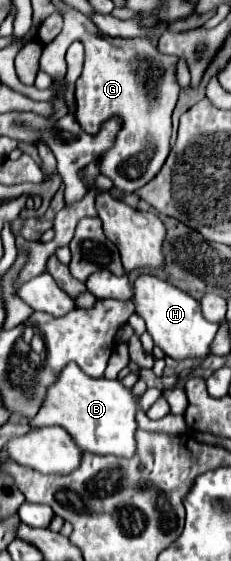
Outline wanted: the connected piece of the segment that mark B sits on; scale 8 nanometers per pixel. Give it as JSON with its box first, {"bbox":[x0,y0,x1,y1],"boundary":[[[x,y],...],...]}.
{"bbox":[32,364,140,458],"boundary":[[[68,364],[58,382],[50,386],[46,402],[32,418],[32,426],[62,426],[76,438],[76,444],[84,452],[92,454],[112,454],[120,458],[132,458],[138,450],[136,446],[136,412],[140,410],[140,396],[126,388],[120,380],[90,378],[76,364]]]}

